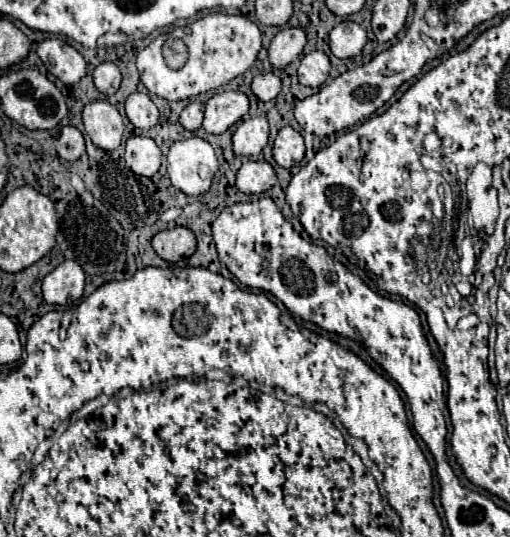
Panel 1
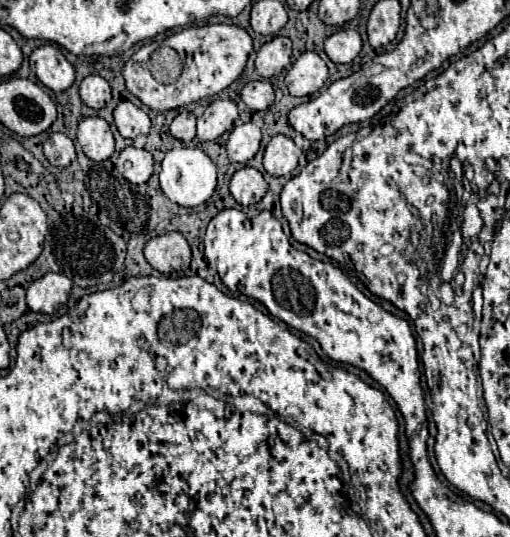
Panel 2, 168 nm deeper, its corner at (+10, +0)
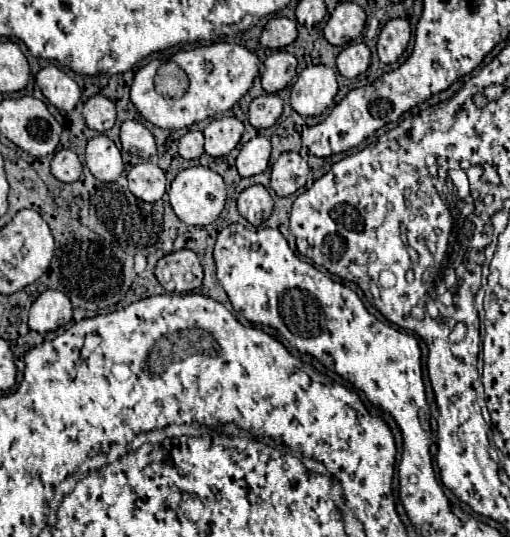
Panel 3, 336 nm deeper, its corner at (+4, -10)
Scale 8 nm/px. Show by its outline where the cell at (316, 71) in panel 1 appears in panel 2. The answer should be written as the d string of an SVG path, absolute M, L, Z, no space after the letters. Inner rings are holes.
M302 53L286 73L286 87L294 97L310 97L328 81L328 67L320 55Z

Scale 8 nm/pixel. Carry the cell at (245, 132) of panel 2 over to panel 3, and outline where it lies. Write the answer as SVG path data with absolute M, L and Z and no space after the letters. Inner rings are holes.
M254 137L240 147L236 157L236 167L242 177L252 177L262 173L268 167L270 157L270 139L268 137Z

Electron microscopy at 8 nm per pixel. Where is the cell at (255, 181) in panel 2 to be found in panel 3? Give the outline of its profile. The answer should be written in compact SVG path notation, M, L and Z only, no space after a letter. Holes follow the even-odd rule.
M252 185L238 197L238 213L254 227L264 223L272 213L272 197L264 185Z

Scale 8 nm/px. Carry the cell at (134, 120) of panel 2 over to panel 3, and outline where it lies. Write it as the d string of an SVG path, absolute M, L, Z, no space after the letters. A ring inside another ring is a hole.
M124 121L120 127L120 141L126 151L136 151L138 157L150 157L156 153L154 135L140 121Z

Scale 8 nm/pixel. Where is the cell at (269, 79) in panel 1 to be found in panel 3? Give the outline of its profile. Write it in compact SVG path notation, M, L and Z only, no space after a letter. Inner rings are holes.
M276 93L256 97L250 103L248 119L250 119L250 125L256 129L272 127L280 115L282 115L282 99Z

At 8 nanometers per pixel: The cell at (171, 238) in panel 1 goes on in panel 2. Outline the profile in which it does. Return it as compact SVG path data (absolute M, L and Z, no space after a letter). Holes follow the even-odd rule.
M166 233L160 237L154 237L146 243L144 249L146 261L160 273L172 273L172 271L184 271L190 265L190 245L180 233Z

